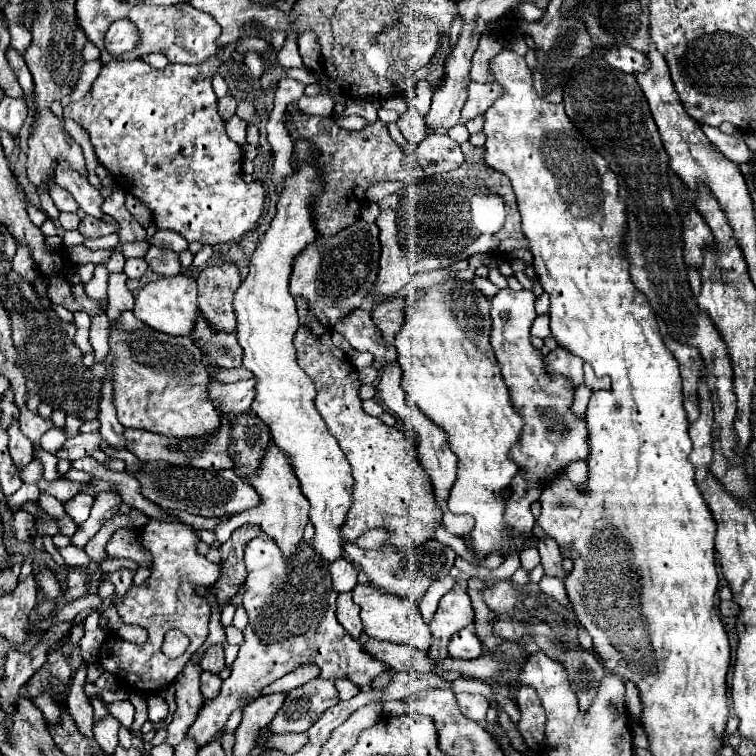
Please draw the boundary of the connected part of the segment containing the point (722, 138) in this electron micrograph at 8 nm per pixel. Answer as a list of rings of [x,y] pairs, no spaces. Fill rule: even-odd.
[[[702,125],[704,133],[708,139],[714,141],[714,145],[724,153],[728,155],[728,159],[736,161],[736,165],[742,165],[742,163],[748,163],[750,159],[750,149],[746,147],[744,139],[742,137],[730,137],[730,135],[724,135],[718,127],[708,127],[708,125]]]

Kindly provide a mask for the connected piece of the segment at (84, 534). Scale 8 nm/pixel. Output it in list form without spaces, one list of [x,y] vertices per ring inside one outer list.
[[[98,493],[94,497],[94,507],[90,517],[72,535],[72,543],[76,547],[84,547],[114,513],[120,513],[120,505],[122,505],[122,497],[118,493]]]

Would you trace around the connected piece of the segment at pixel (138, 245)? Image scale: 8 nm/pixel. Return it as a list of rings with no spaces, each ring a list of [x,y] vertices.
[[[145,241],[121,243],[119,242],[116,247],[112,250],[120,250],[126,259],[144,257],[149,249],[149,244]]]

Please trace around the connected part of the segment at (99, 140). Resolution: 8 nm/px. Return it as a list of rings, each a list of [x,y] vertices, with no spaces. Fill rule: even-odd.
[[[212,57],[212,61],[204,61],[204,65],[166,65],[164,69],[152,69],[146,61],[136,59],[136,61],[112,61],[108,65],[102,67],[100,75],[96,77],[96,81],[92,83],[92,89],[88,91],[86,97],[82,97],[76,103],[70,103],[64,107],[64,119],[74,119],[76,123],[80,123],[88,135],[90,141],[94,145],[96,157],[98,161],[110,171],[110,175],[114,177],[114,181],[130,195],[134,195],[138,201],[142,201],[154,217],[154,223],[158,229],[170,229],[180,233],[186,241],[200,241],[206,245],[218,245],[218,243],[230,243],[230,241],[238,241],[240,237],[244,237],[260,219],[262,209],[264,209],[264,187],[262,183],[246,183],[242,179],[242,161],[244,161],[244,151],[238,143],[234,143],[224,129],[224,121],[216,111],[216,95],[212,89],[212,75],[218,73],[220,61],[216,61],[216,57]]]

